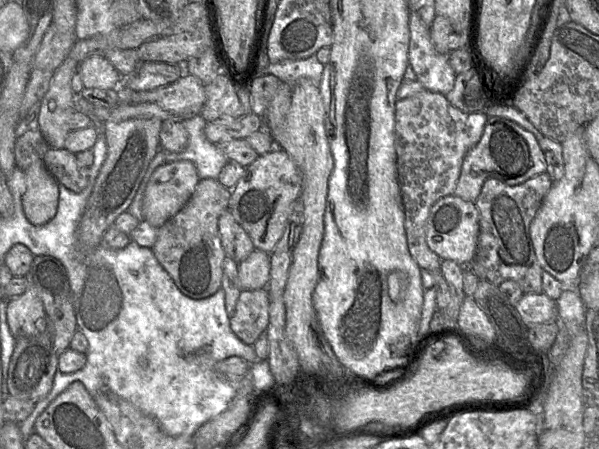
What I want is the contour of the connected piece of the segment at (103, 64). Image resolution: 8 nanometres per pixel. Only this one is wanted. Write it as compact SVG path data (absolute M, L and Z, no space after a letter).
M92 54L81 62L81 75L85 88L117 89L121 74L102 54Z

